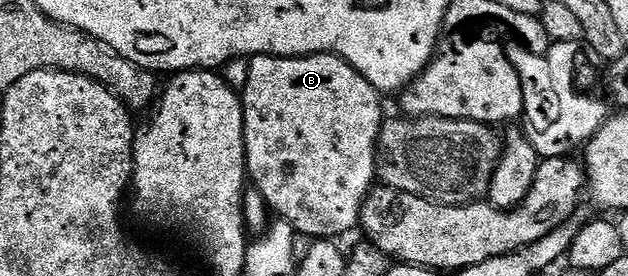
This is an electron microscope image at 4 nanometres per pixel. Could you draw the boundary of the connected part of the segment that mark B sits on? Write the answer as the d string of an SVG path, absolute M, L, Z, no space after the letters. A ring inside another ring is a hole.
M328 52L316 56L256 56L250 60L248 86L240 90L244 114L244 142L246 143L246 171L253 187L266 201L267 209L275 217L287 220L299 237L339 238L359 227L366 195L376 184L378 167L378 135L384 123L380 94L358 73L347 60Z

